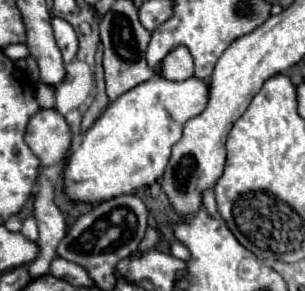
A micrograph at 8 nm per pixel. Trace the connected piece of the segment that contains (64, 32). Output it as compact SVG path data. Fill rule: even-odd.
M54 17L52 19L52 27L54 27L56 43L58 43L60 51L62 51L64 63L72 63L76 59L76 53L78 53L78 37L76 37L72 25L66 23L64 19Z

